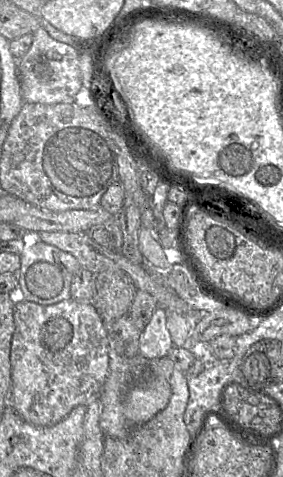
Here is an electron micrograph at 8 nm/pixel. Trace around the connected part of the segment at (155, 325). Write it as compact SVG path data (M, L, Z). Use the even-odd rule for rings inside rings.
M158 307L151 320L142 330L139 340L139 354L147 359L167 357L173 348L171 335L166 326L166 310Z

